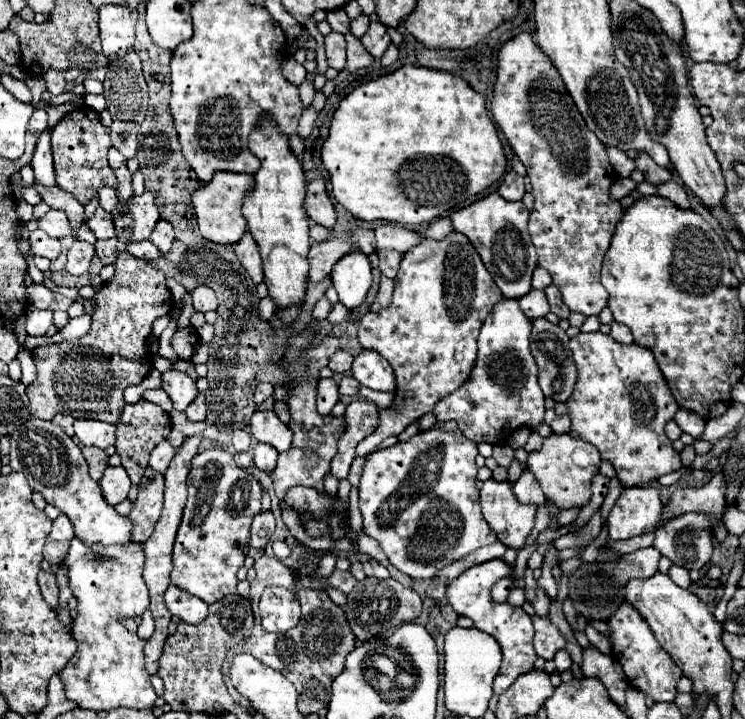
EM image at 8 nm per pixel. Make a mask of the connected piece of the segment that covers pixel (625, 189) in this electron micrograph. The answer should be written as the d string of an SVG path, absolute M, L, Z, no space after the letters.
M617 179L615 181L615 185L613 185L613 189L611 189L611 197L613 199L623 199L623 197L627 197L631 191L635 191L637 189L637 185L631 181L631 179Z

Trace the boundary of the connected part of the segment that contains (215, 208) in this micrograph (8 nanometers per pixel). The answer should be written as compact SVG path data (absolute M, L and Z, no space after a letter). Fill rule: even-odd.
M227 171L215 173L209 185L199 187L193 195L193 205L195 205L195 211L197 211L201 235L205 239L209 239L213 243L221 243L221 245L237 243L243 237L243 233L247 231L247 223L241 215L241 207L243 207L245 195L251 189L253 189L253 175L227 173Z

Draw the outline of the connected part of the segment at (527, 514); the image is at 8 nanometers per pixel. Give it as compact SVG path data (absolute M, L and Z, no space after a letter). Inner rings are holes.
M493 479L485 481L483 487L481 487L481 507L483 507L483 515L485 515L487 523L489 523L489 527L495 531L497 539L505 547L511 547L515 551L525 547L525 541L527 541L527 537L529 537L529 533L533 529L533 523L535 523L537 507L535 505L521 505L513 495L511 483L507 483L507 481L497 483Z

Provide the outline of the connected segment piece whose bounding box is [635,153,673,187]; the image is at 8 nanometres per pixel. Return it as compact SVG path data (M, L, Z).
M639 153L639 157L635 159L635 163L637 163L637 169L645 175L645 181L651 183L651 185L655 185L655 187L673 179L671 173L667 169L659 167L647 153Z

